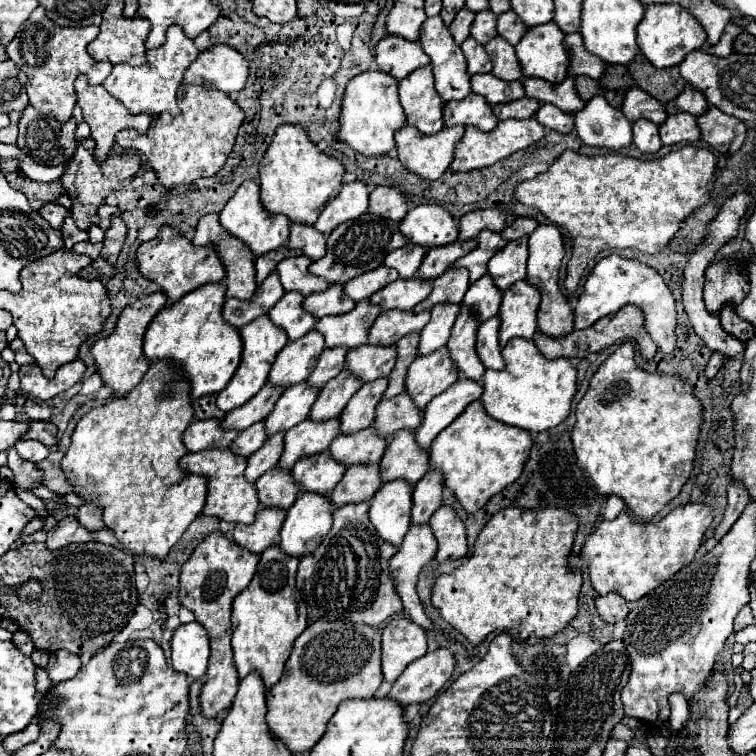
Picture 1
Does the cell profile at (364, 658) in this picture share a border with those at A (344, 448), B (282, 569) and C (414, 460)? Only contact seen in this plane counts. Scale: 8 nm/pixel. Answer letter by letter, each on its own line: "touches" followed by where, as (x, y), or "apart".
A: apart
B: touches (288, 656)
C: apart

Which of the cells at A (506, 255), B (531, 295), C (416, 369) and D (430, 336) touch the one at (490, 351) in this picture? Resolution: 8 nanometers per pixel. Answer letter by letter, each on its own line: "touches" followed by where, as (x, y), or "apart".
A: apart
B: touches (498, 331)
C: apart
D: apart

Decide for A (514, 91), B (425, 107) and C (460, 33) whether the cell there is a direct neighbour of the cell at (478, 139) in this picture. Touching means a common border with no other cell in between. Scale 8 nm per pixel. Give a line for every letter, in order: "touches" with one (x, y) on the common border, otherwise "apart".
A: apart
B: apart
C: apart

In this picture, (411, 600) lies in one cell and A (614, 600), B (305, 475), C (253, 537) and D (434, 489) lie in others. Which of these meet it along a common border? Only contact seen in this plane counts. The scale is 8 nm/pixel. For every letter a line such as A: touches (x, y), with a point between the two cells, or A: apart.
A: apart
B: apart
C: apart
D: touches (420, 523)

